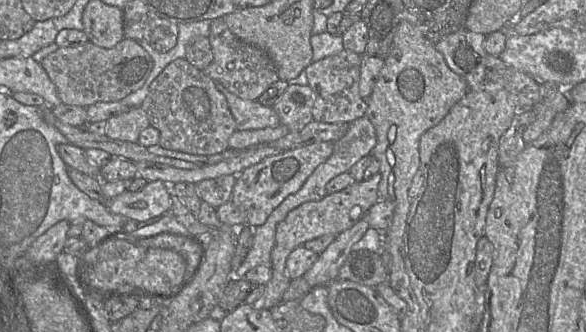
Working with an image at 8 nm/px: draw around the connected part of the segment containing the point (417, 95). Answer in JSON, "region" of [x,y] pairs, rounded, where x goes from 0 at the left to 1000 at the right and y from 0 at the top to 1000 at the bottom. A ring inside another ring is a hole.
{"region":[[[684,63],[676,84],[669,145],[655,175],[655,196],[626,301],[623,343],[640,386],[643,413],[635,470],[648,491],[647,524],[652,533],[645,566],[645,602],[667,605],[672,617],[671,660],[654,717],[654,762],[666,768],[683,759],[688,768],[688,714],[703,605],[696,590],[696,575],[706,527],[717,506],[715,425],[718,410],[749,373],[799,274],[795,244],[765,202],[756,166],[744,151],[742,139],[698,66]]]}

